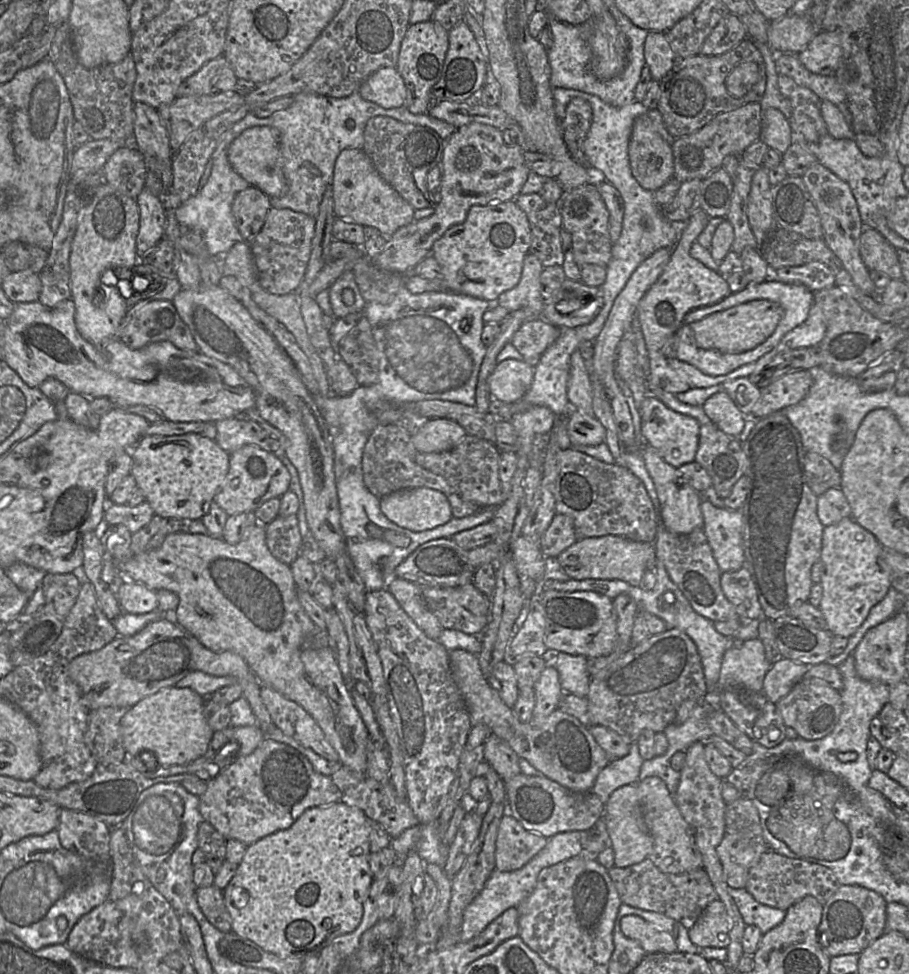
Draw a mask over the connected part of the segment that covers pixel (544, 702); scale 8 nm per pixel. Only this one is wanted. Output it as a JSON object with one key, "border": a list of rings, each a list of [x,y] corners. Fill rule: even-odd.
{"border":[[[549,661],[534,685],[535,706],[533,716],[548,716],[556,708],[565,693],[559,681],[559,674]]]}

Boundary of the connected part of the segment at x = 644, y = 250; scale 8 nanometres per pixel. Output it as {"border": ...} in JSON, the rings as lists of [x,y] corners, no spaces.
{"border":[[[553,88],[554,111],[559,122],[565,116],[567,105],[575,97],[586,100],[592,108],[592,121],[583,144],[587,166],[595,175],[608,181],[619,191],[624,204],[621,234],[612,246],[611,258],[605,268],[605,281],[600,286],[603,306],[593,321],[575,328],[582,343],[592,343],[602,331],[616,297],[634,270],[657,250],[673,249],[680,239],[683,225],[670,222],[663,216],[662,207],[655,202],[654,192],[642,188],[632,175],[630,168],[628,144],[634,120],[638,116],[647,115],[667,142],[671,144],[674,141],[675,138],[667,131],[659,110],[647,109],[641,101],[636,100],[628,105],[616,107],[589,93],[567,88]]]}

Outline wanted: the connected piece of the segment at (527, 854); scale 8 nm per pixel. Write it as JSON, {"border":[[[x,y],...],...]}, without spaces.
{"border":[[[509,812],[500,821],[496,839],[496,869],[515,871],[526,865],[548,842],[548,838],[526,829]]]}

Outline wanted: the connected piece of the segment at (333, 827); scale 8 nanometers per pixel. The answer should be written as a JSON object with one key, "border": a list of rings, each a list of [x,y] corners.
{"border":[[[338,801],[328,806],[309,808],[289,828],[276,831],[248,845],[235,875],[223,889],[224,902],[231,917],[231,930],[238,936],[251,940],[263,950],[281,958],[290,955],[320,954],[322,949],[335,938],[355,930],[362,920],[364,901],[373,882],[373,873],[369,865],[371,853],[369,821],[362,810]]]}

